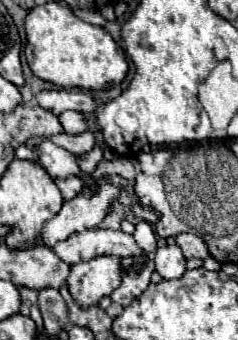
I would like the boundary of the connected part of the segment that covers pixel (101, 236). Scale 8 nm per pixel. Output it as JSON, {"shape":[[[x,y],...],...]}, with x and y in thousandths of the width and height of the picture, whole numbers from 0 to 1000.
{"shape":[[[361,676],[353,688],[311,688],[269,712],[244,712],[227,741],[252,765],[311,782],[345,765],[378,765],[395,753],[538,753],[597,747],[563,694],[471,676]]]}

